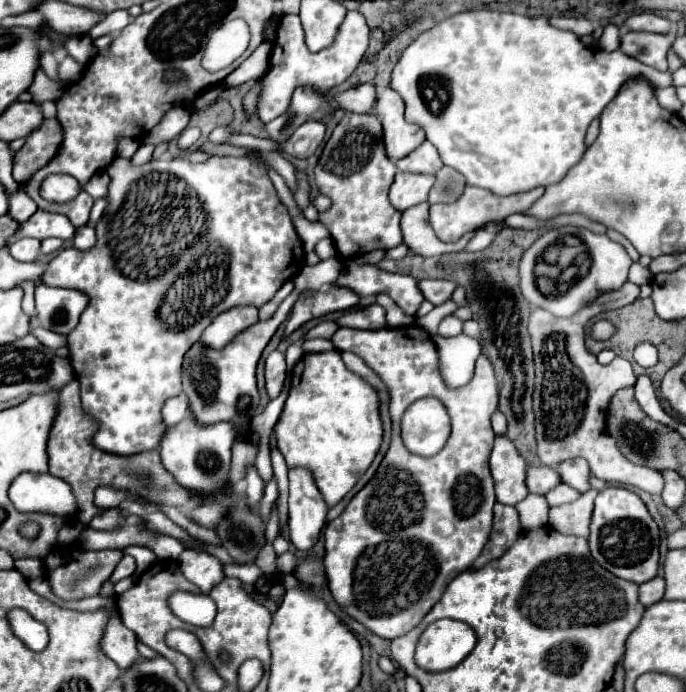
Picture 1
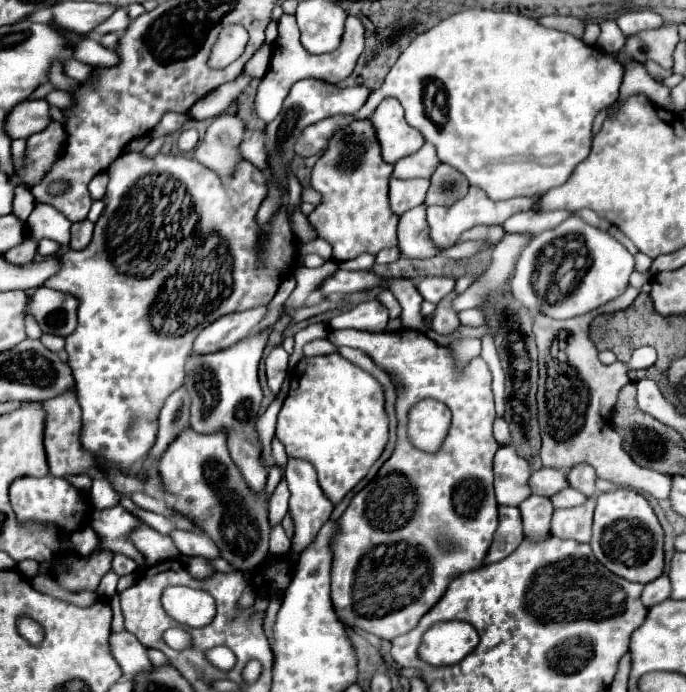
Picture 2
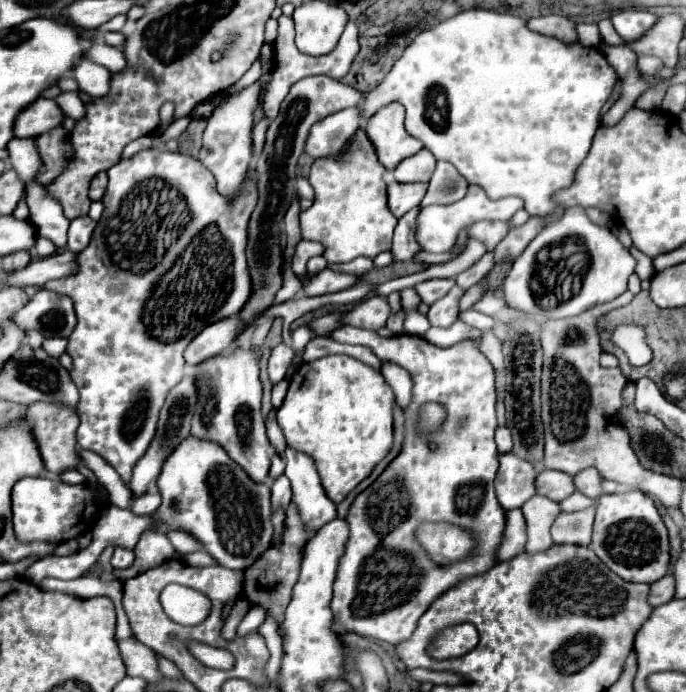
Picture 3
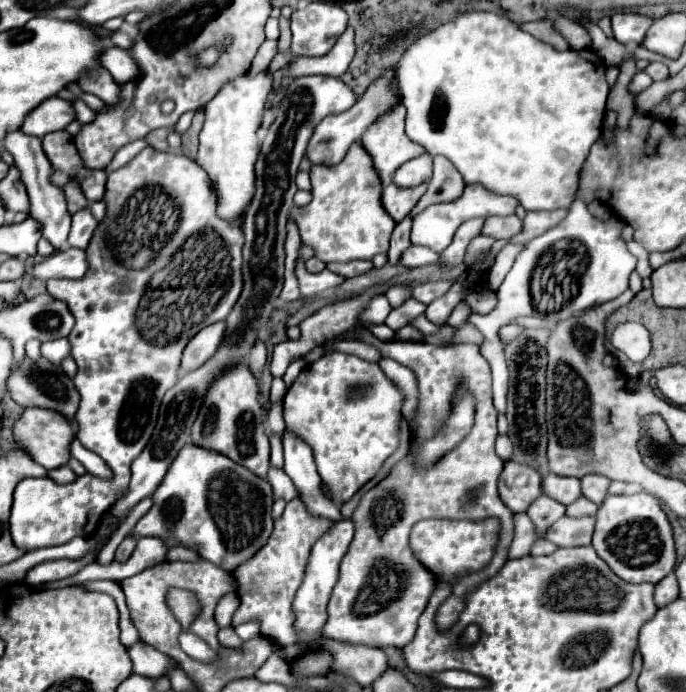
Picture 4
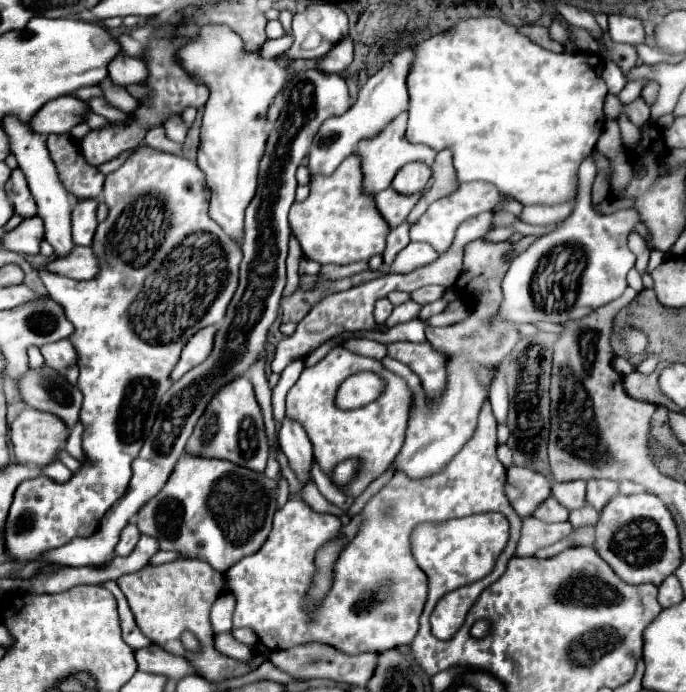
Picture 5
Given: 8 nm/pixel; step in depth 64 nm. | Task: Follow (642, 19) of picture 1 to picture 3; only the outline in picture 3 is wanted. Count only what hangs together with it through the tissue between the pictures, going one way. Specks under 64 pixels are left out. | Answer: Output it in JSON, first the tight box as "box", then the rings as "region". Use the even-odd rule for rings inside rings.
{"box":[612,10,658,44],"region":[[[624,10],[624,12],[616,12],[612,16],[612,24],[614,24],[618,36],[626,44],[638,40],[646,30],[650,30],[650,26],[654,26],[656,20],[658,20],[658,16],[654,16],[646,10]]]}

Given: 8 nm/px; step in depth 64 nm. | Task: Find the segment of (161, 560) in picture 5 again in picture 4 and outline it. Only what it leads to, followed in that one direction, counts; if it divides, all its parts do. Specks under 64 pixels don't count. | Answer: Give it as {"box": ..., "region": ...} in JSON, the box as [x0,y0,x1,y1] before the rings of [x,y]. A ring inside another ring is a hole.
{"box":[166,546,200,562],"region":[[[182,546],[171,547],[166,555],[166,560],[170,562],[184,561],[184,562],[196,562],[200,560],[200,557],[194,550],[184,548]]]}

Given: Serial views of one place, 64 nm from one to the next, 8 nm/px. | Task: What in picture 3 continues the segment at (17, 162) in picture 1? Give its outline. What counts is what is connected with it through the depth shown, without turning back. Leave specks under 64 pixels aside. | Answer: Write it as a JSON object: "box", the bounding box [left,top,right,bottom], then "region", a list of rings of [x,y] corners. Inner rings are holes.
{"box":[36,126,70,184],"region":[[[60,126],[60,128],[54,128],[54,130],[38,136],[36,142],[38,142],[38,152],[42,156],[42,162],[44,162],[44,168],[42,168],[42,174],[40,174],[38,182],[40,184],[50,184],[68,166],[70,134]]]}

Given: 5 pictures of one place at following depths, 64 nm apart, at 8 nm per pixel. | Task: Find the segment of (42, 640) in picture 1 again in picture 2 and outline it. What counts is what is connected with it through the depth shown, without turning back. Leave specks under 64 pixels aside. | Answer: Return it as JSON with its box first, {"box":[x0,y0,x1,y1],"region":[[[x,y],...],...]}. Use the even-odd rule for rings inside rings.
{"box":[18,616,42,644],"region":[[[20,616],[18,630],[28,642],[32,642],[32,644],[40,644],[42,642],[42,628],[36,622],[32,622],[28,616]]]}

